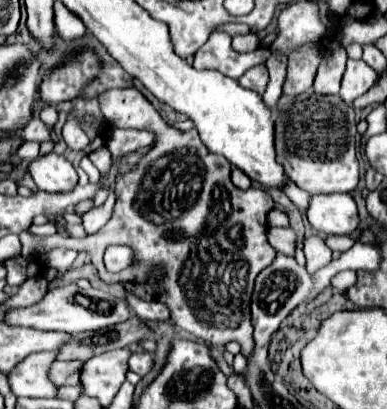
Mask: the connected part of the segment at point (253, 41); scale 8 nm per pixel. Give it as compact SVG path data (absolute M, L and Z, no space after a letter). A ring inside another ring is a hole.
M257 34L233 36L233 50L235 52L253 52L257 48L259 48L259 36Z

